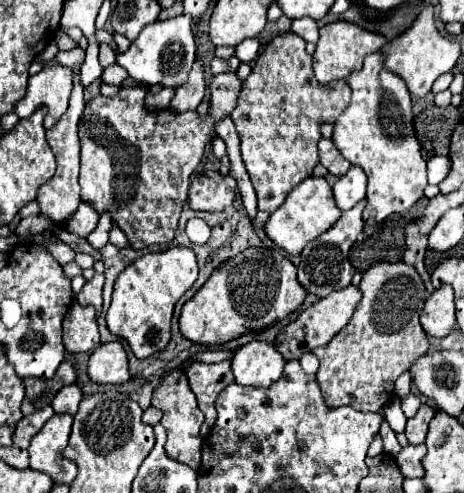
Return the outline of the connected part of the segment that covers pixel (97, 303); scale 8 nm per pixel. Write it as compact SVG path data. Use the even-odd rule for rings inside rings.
M95 273L93 279L85 281L83 289L77 293L79 305L93 305L97 311L101 311L101 289L103 289L103 275Z

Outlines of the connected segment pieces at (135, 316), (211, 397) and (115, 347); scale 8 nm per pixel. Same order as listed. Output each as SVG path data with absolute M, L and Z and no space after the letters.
M171 247L163 253L149 253L135 259L115 281L113 301L107 311L107 327L125 339L137 359L159 353L169 343L169 325L179 297L197 281L197 259L189 247Z
M225 359L221 363L213 363L213 365L205 365L205 363L193 363L187 371L185 371L187 379L189 379L189 387L195 393L197 401L199 401L199 409L205 415L205 423L201 427L201 435L203 439L209 435L209 429L215 425L217 421L217 413L215 413L215 401L217 395L221 393L221 389L225 389L225 385L233 383L233 371L231 371L231 361Z
M119 341L101 343L87 361L87 375L101 385L123 385L131 379L127 353Z

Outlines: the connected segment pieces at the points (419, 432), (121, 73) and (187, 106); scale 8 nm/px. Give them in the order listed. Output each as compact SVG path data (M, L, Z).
M421 405L417 415L407 419L407 427L405 427L405 435L409 439L411 445L419 445L425 443L427 437L427 429L429 429L429 421L435 417L435 411L429 405Z
M111 65L111 67L107 67L105 73L103 73L103 81L105 81L105 83L111 83L111 85L117 85L117 87L119 87L125 79L127 79L127 73L125 73L125 69L119 67L119 65Z
M195 57L193 69L189 71L185 85L179 85L175 89L175 95L171 99L171 109L177 113L197 109L205 97L205 87L207 85L205 85L205 75L203 75L203 59Z

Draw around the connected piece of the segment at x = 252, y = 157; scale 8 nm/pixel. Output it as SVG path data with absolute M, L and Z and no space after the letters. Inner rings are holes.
M281 33L263 49L251 75L243 83L237 107L231 113L231 119L241 135L241 155L259 197L259 211L273 213L285 201L293 185L299 185L313 173L313 167L319 163L317 143L321 139L321 125L335 123L349 101L351 89L345 81L331 81L327 85L317 83L311 69L311 55L305 51L305 41L299 35Z

